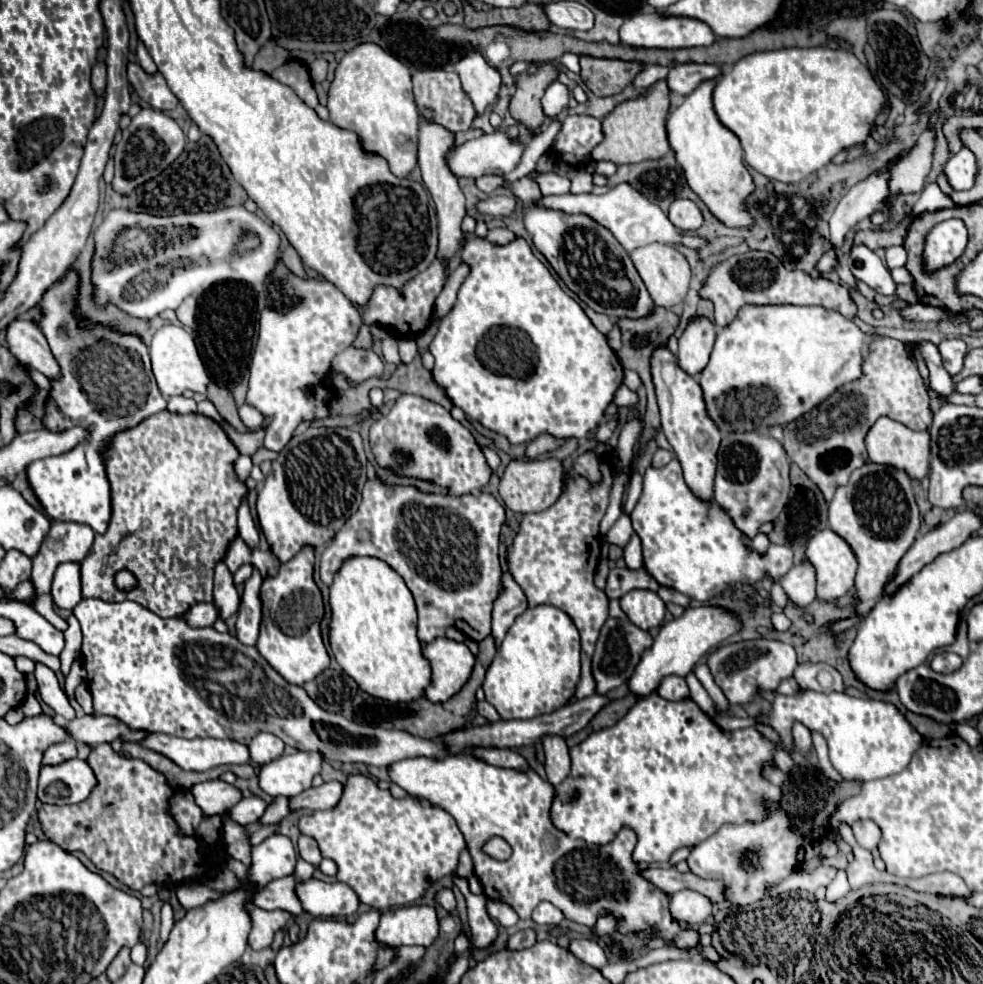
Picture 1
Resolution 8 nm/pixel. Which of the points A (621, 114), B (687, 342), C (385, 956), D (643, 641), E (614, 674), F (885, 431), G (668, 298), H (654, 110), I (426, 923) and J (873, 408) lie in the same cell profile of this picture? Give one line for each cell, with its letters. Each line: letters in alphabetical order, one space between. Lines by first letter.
A H
B
C
D E
F
G
I
J

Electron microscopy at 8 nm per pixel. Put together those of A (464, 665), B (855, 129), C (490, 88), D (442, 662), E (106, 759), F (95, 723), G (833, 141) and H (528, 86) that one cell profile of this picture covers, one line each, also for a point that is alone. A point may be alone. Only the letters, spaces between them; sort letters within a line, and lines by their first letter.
A D
B G
C
E
F
H

